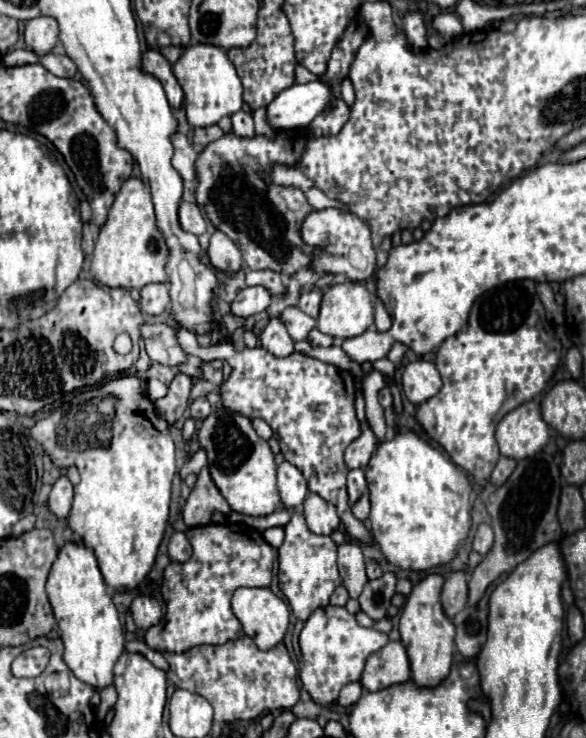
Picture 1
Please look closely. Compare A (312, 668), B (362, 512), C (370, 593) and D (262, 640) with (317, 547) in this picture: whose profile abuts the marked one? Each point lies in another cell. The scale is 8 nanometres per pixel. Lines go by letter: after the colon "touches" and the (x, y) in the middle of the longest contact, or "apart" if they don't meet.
A: touches (315, 609)
B: apart
C: apart
D: touches (289, 606)

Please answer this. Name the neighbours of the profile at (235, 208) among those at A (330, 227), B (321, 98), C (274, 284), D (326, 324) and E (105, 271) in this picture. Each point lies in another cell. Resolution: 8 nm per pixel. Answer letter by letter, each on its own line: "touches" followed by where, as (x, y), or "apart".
A: touches (304, 240)
B: touches (294, 128)
C: touches (267, 268)
D: apart
E: apart

